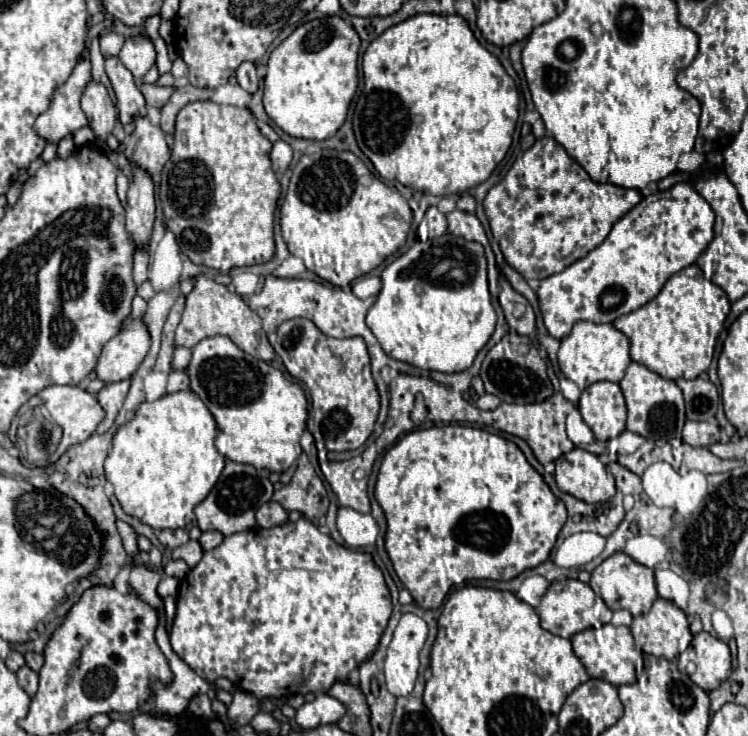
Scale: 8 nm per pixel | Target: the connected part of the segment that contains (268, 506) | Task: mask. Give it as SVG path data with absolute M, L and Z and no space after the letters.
M266 502L256 510L256 526L260 528L272 528L278 524L284 524L288 520L288 514L278 502Z

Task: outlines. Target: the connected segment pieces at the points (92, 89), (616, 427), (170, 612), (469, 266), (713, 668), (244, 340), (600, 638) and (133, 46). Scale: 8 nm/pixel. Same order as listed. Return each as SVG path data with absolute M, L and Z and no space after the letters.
M90 80L82 94L82 110L90 120L90 128L94 134L104 142L108 134L112 134L114 122L116 122L116 108L114 102L108 96L108 90L104 84Z
M594 382L588 386L580 396L578 410L600 442L616 438L626 428L624 396L614 382Z
M168 596L163 599L164 610L167 617L167 625L166 630L168 634L170 634L170 630L172 628L173 617L176 614L176 598L172 596Z
M444 234L430 242L416 242L384 268L382 290L366 316L366 324L378 338L382 350L394 360L446 374L470 368L478 350L490 340L496 326L496 312L486 280L484 246L454 234Z
M700 632L694 636L690 646L680 654L678 670L684 672L688 662L696 664L696 672L690 676L692 682L702 690L710 692L716 690L728 678L732 656L724 640L718 640L708 632Z
M200 274L196 276L194 290L186 296L186 308L184 308L180 326L176 330L176 346L194 348L200 340L210 336L228 336L246 354L264 362L274 360L274 348L270 346L266 332L262 330L260 316L250 306L246 306L246 302L238 294L228 292L226 286L214 280L208 280Z
M604 624L598 630L594 630L594 628L582 630L572 636L572 648L592 678L606 680L614 686L636 682L638 677L636 668L641 668L641 672L644 669L644 655L634 646L634 638L632 638L632 632L628 626Z
M132 36L124 42L118 58L134 74L134 78L142 78L154 66L156 50L150 40L142 36Z

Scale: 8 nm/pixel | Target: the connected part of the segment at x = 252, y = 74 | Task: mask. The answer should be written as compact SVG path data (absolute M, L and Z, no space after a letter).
M242 62L242 66L238 66L236 70L236 78L238 78L238 84L246 90L246 92L256 92L258 88L258 76L256 76L256 68L252 62Z

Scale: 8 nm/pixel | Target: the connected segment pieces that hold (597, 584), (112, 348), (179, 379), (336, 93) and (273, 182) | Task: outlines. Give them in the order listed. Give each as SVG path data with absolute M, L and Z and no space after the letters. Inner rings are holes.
M618 552L618 554L612 554L610 558L606 558L592 572L590 586L606 602L606 606L612 612L614 610L628 610L632 616L638 616L638 614L644 614L646 610L650 610L650 606L658 598L656 584L654 584L654 570L652 568L646 568L646 566L642 566L638 562L634 562L624 552Z
M126 320L118 336L114 336L102 350L96 374L102 382L112 384L128 380L150 348L150 334L142 320Z
M174 370L168 376L168 386L166 392L176 392L176 390L186 390L190 386L190 378L186 374L186 370Z
M340 16L310 20L302 26L298 26L274 52L270 54L270 60L266 64L266 78L264 78L264 110L274 120L278 128L282 128L292 138L304 138L304 140L328 140L332 138L344 124L348 106L352 102L352 96L358 90L358 48L360 38L352 24L344 22ZM318 36L332 36L326 46L318 50Z
M192 102L178 112L172 162L164 166L160 182L160 202L164 226L170 228L194 264L224 270L264 264L274 258L274 212L280 198L280 182L270 166L272 144L260 134L256 118L248 108L216 102Z

